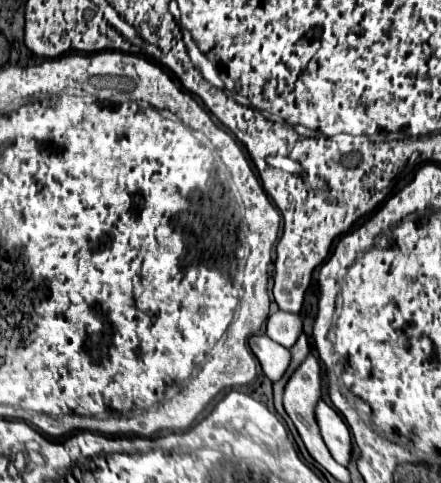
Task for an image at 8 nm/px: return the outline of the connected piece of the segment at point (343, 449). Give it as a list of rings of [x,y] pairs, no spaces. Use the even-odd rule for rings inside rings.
[[[320,401],[316,407],[316,421],[318,421],[320,433],[324,437],[324,443],[330,449],[332,457],[340,465],[346,467],[350,463],[350,455],[352,455],[352,441],[350,441],[348,425],[340,417],[340,413],[334,411],[332,407],[328,407],[324,401]]]

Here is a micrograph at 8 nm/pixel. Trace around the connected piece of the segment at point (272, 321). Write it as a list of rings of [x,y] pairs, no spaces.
[[[278,311],[270,315],[266,325],[266,335],[276,339],[276,343],[282,343],[284,347],[292,347],[296,339],[302,333],[302,315],[300,313],[288,313]]]

